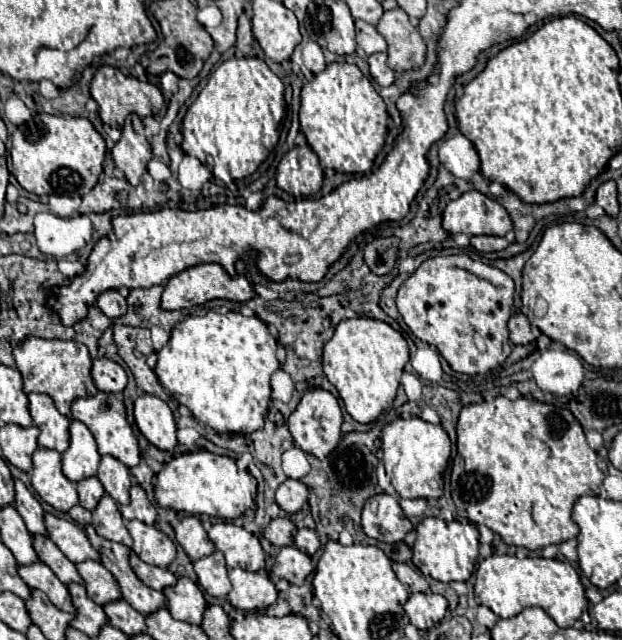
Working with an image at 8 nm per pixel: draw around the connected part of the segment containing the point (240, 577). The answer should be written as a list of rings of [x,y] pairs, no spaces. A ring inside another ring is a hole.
[[[228,569],[228,579],[232,583],[232,591],[228,593],[228,601],[232,607],[242,611],[266,609],[276,603],[276,588],[268,579],[266,571],[244,571],[244,569]]]

